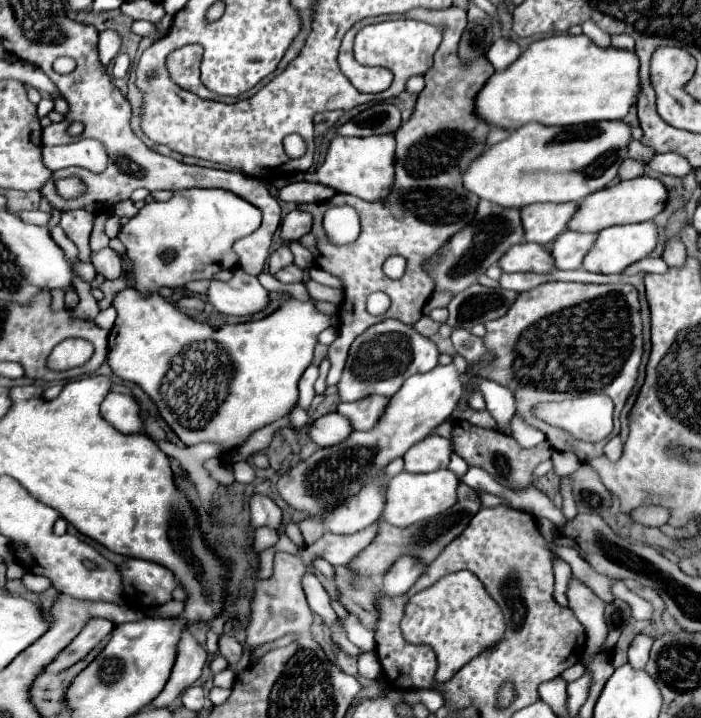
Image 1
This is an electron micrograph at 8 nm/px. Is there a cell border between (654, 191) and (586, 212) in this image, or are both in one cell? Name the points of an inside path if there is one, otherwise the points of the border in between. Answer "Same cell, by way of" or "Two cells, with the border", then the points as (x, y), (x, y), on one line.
Same cell, by way of (620, 195)

